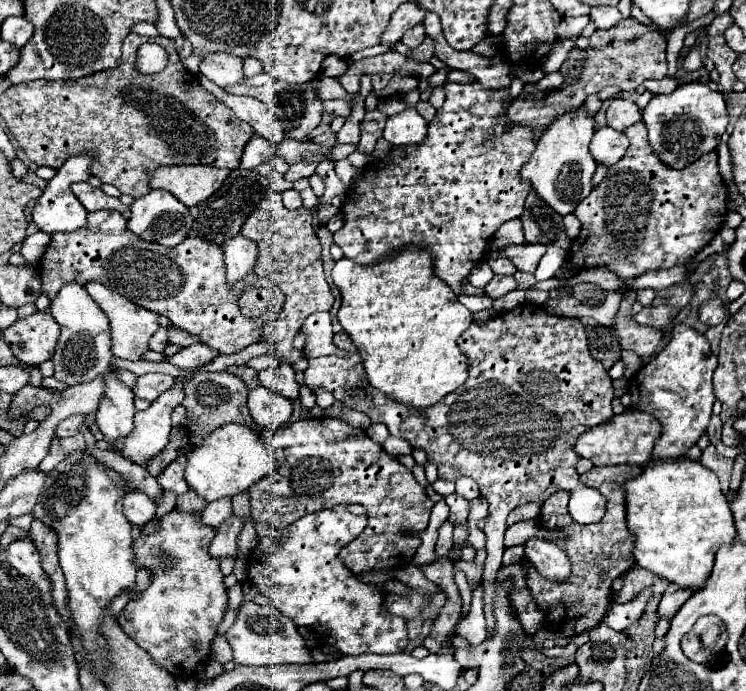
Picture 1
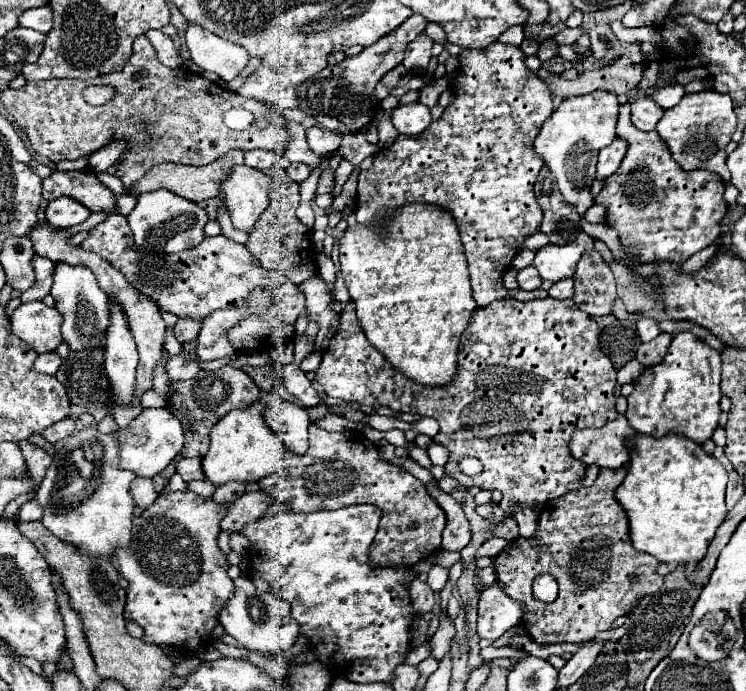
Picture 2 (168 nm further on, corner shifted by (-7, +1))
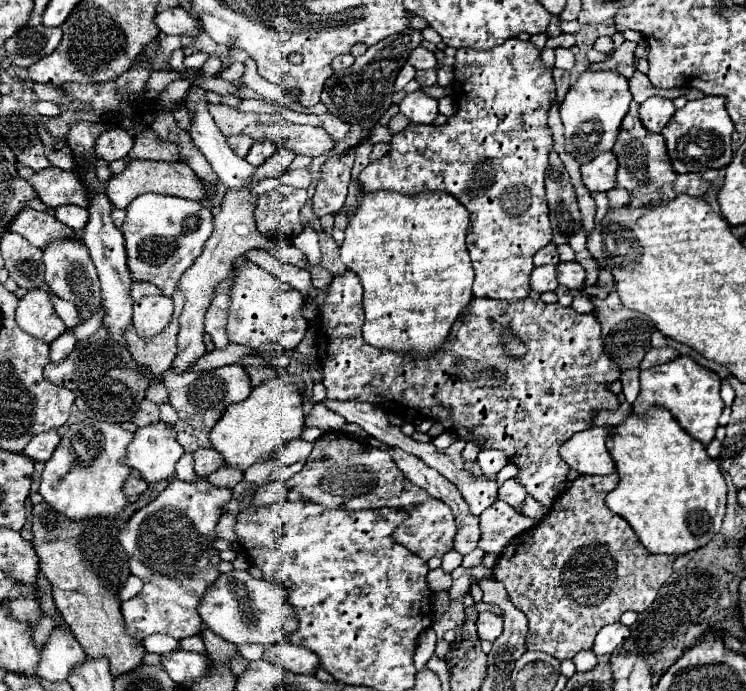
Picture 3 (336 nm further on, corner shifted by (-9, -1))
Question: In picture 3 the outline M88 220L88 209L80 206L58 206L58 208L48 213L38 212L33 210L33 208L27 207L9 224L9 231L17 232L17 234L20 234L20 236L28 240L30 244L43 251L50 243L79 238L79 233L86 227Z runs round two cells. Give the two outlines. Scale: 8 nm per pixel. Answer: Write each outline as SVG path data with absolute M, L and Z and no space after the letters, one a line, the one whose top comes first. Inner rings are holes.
M58 206L58 208L51 211L53 216L55 216L60 223L64 224L65 226L69 226L78 233L83 231L83 228L86 227L86 223L89 220L88 209L80 206Z
M30 207L22 210L16 216L16 219L9 224L9 231L17 232L42 251L50 243L79 238L79 233L60 223L53 216L52 211L48 213L38 212Z

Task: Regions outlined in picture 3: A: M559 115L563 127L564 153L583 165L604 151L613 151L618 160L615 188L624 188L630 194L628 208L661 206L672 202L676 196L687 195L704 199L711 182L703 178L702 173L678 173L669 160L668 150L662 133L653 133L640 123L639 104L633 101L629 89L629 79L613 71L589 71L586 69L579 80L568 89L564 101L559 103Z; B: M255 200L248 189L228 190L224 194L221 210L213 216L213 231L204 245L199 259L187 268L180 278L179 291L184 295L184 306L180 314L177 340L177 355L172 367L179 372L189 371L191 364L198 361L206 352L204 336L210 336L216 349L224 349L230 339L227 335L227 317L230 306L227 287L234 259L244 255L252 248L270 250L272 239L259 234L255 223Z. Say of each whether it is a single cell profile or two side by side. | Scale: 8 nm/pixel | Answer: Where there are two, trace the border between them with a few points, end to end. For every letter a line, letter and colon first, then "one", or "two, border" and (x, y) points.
A: two, border (633, 101), (628, 106), (625, 116), (621, 120), (619, 132), (611, 148), (612, 150)
B: two, border (228, 279), (226, 278), (215, 289), (211, 302), (205, 312), (203, 319), (205, 333)

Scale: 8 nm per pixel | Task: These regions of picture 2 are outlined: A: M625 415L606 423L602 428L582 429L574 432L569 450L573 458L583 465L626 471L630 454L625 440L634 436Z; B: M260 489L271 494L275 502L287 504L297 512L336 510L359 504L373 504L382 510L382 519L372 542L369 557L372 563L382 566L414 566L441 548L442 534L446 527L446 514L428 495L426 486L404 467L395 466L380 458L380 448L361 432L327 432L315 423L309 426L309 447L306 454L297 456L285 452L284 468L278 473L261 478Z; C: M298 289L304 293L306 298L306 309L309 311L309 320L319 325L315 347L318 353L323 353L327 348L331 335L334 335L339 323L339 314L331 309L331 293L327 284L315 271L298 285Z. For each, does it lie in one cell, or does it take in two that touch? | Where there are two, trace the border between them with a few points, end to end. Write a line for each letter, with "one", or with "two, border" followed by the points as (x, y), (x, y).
A: one
B: one
C: one

